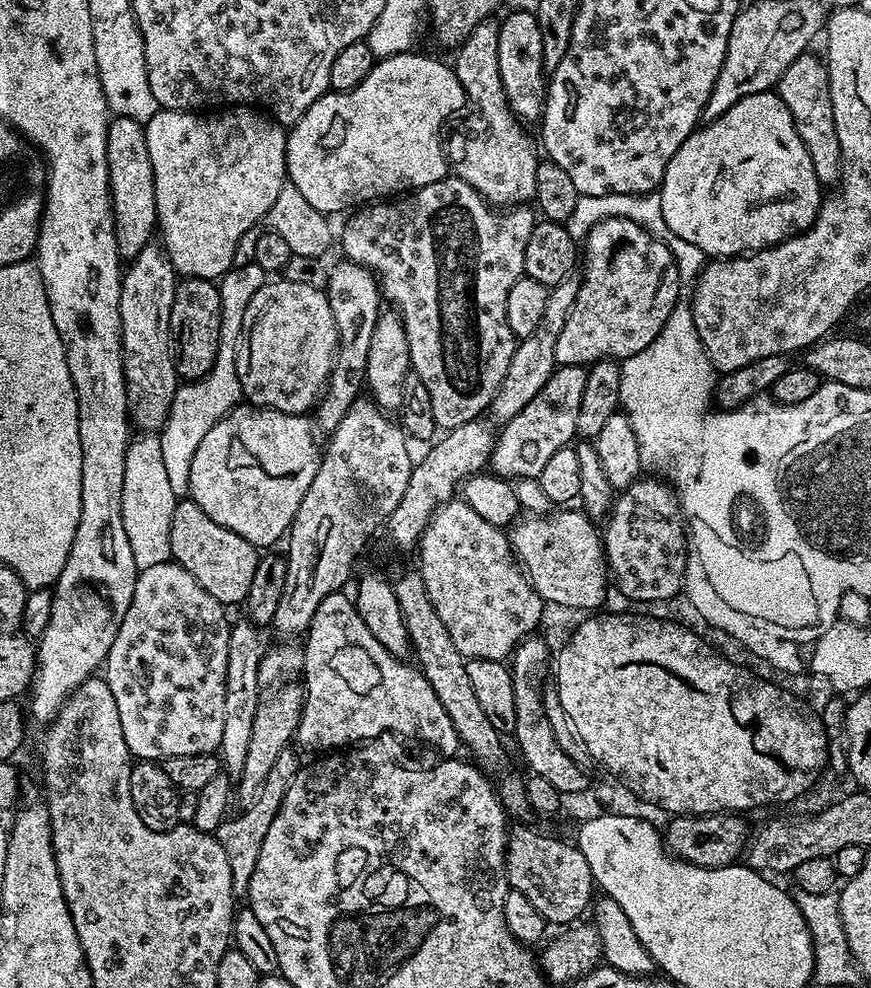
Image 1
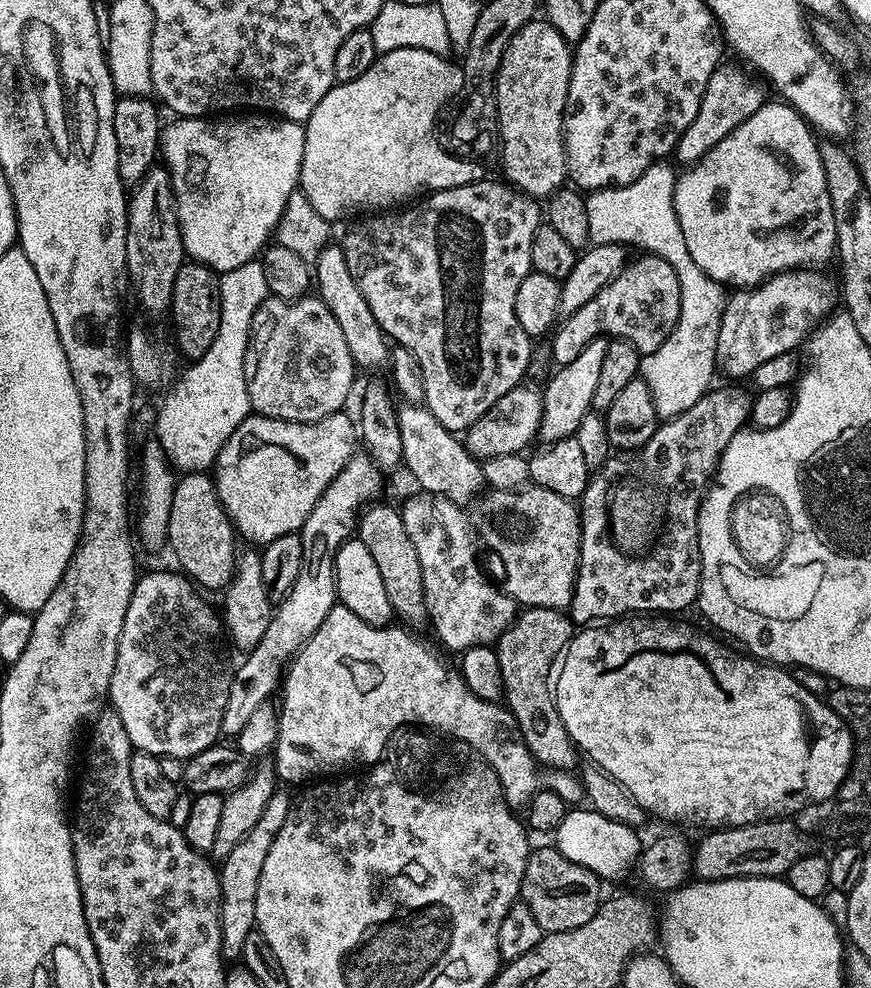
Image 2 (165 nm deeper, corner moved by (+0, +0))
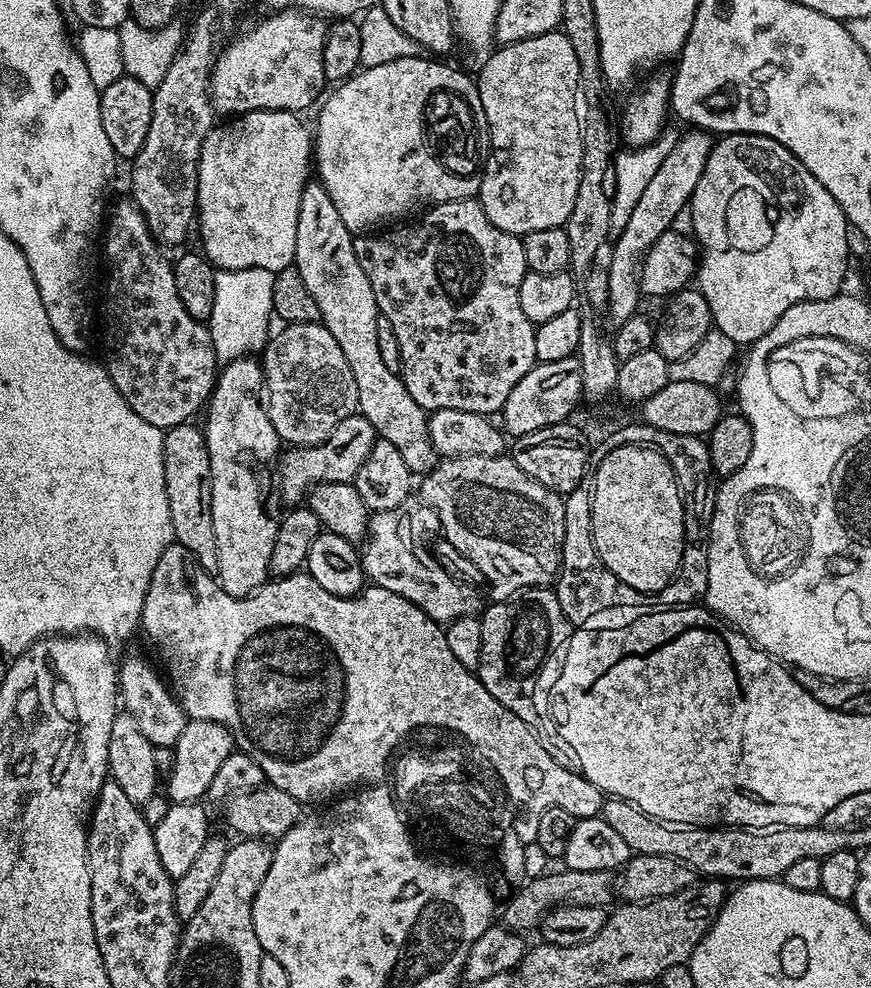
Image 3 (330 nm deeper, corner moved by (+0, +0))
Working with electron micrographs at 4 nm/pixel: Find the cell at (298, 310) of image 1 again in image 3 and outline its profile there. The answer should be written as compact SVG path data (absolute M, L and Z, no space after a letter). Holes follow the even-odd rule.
M288 322L283 327L284 329L277 336L275 333L262 349L266 411L281 441L292 446L320 444L328 437L329 432L334 431L338 422L342 422L357 411L356 403L362 399L362 393L356 384L357 377L350 370L346 354L342 354L342 346L334 342L334 334L330 334L330 330L323 322L311 324Z

